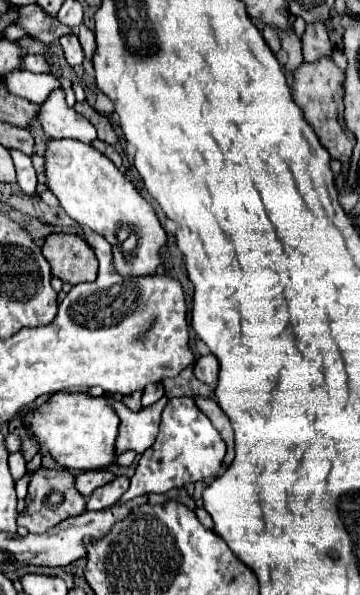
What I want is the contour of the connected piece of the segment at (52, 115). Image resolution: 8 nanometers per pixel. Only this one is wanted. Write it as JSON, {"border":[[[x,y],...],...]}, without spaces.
{"border":[[[50,97],[38,115],[38,121],[46,135],[54,139],[76,139],[82,143],[92,143],[96,139],[96,129],[86,117],[76,113],[66,105],[66,99]]]}

